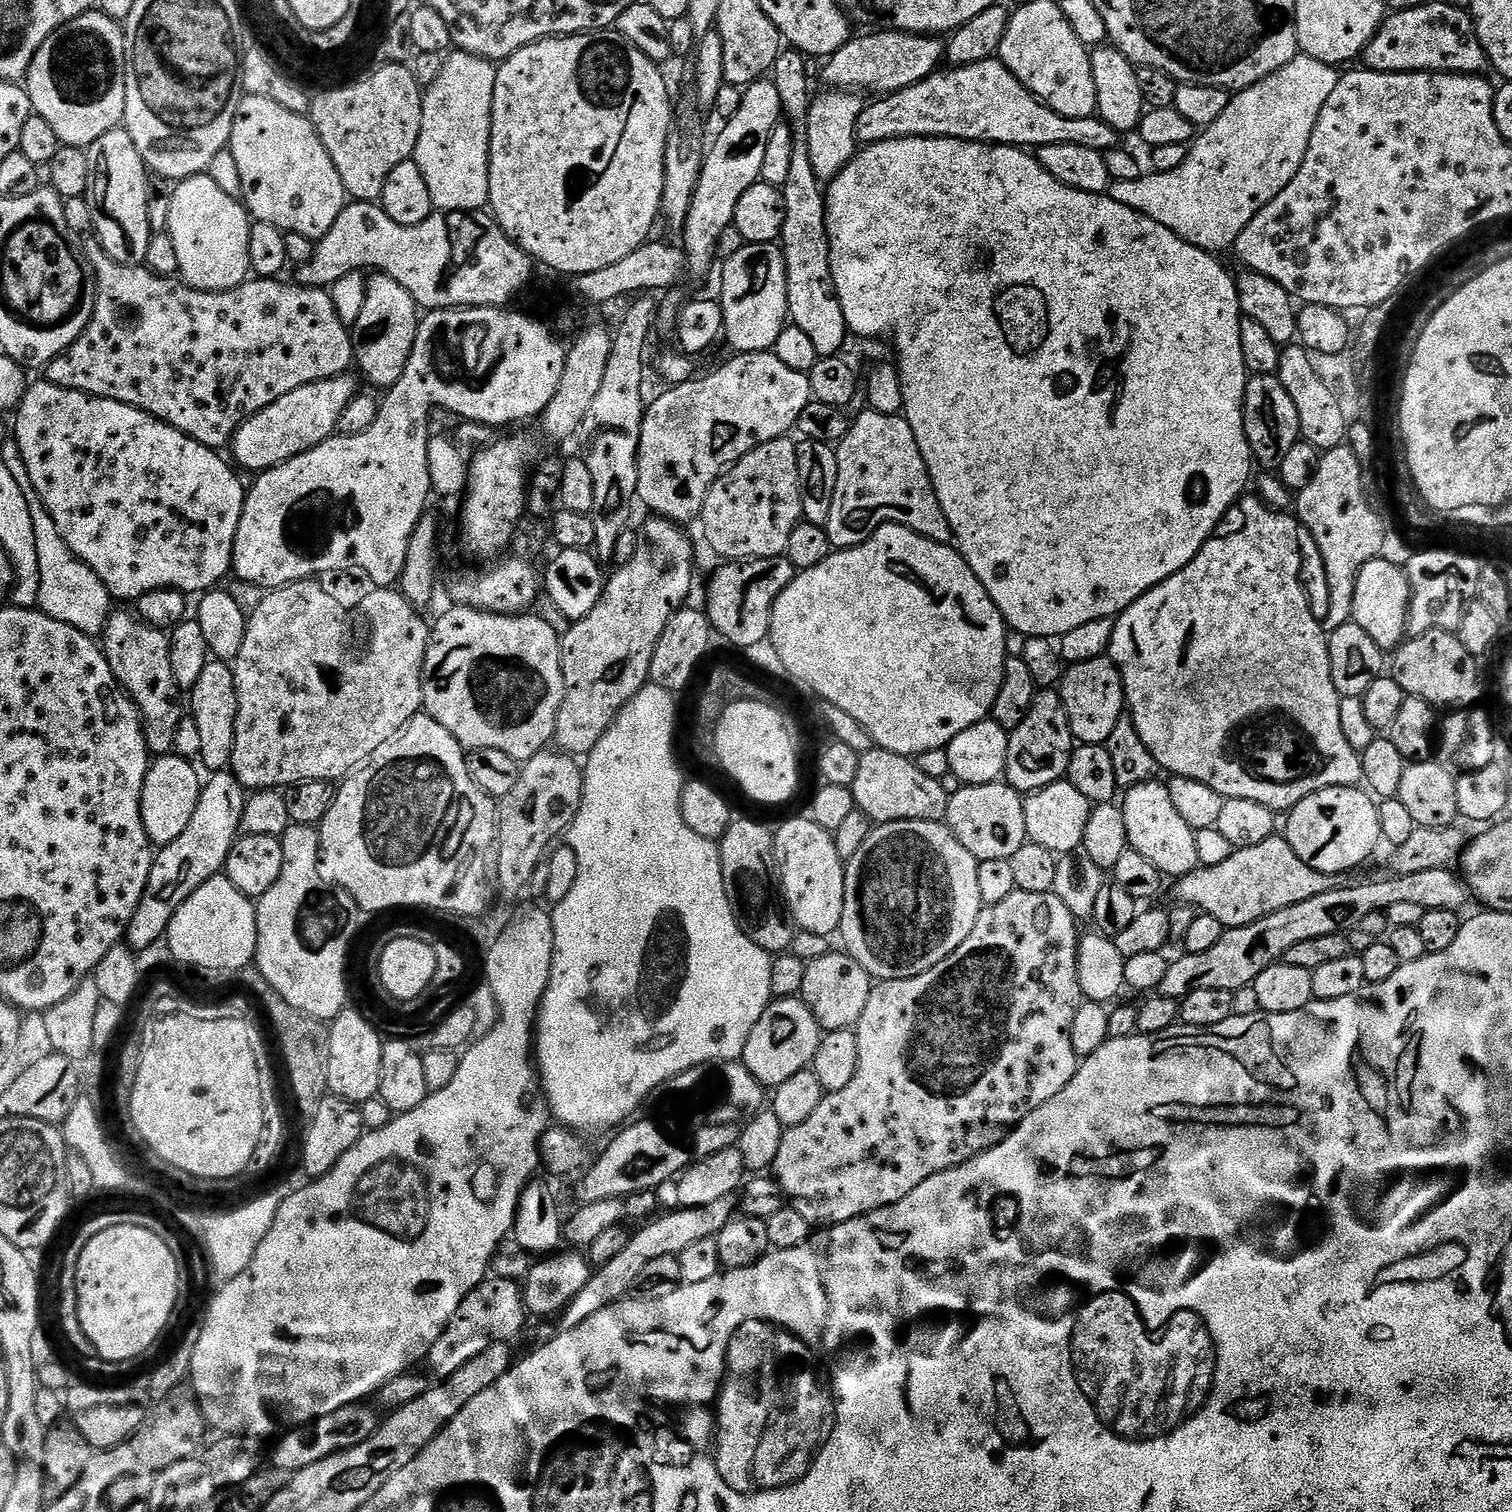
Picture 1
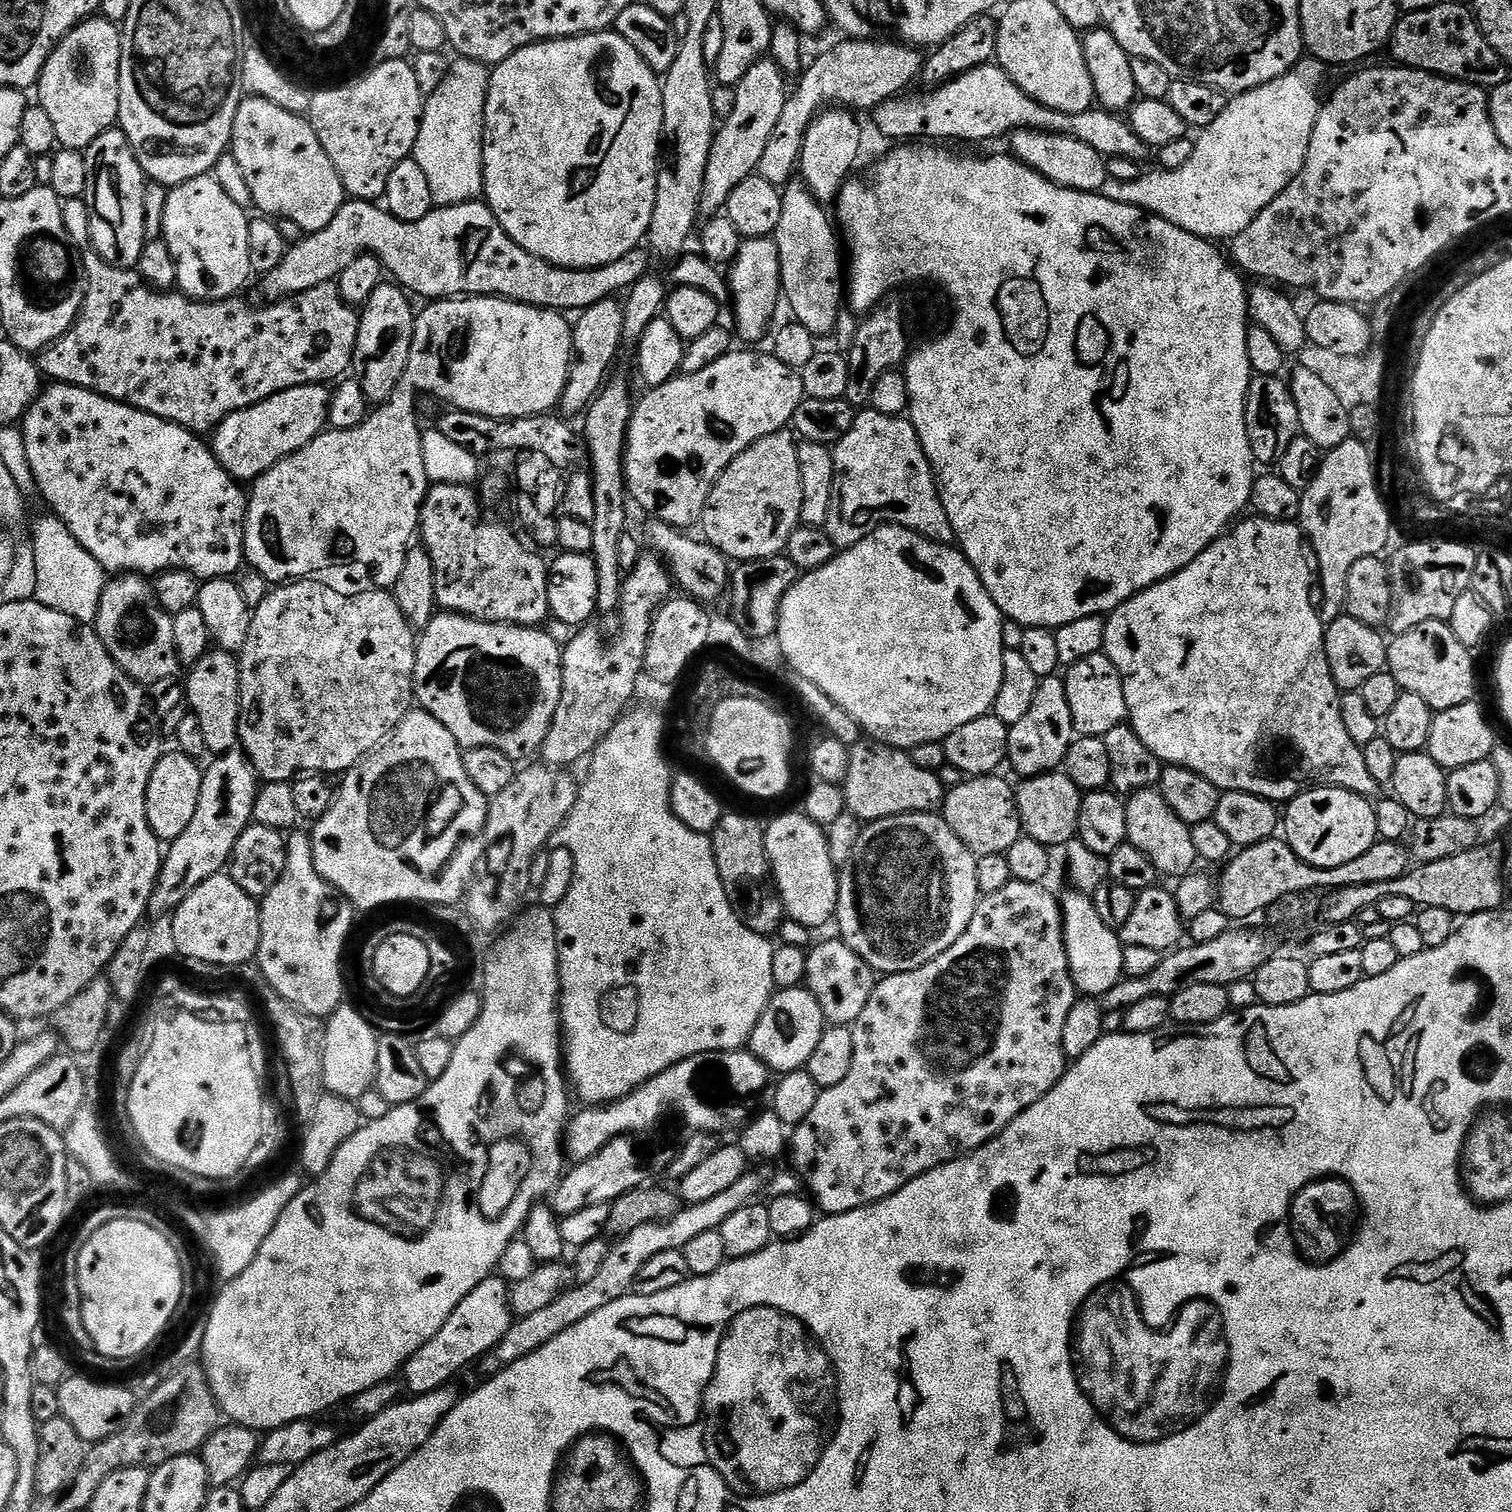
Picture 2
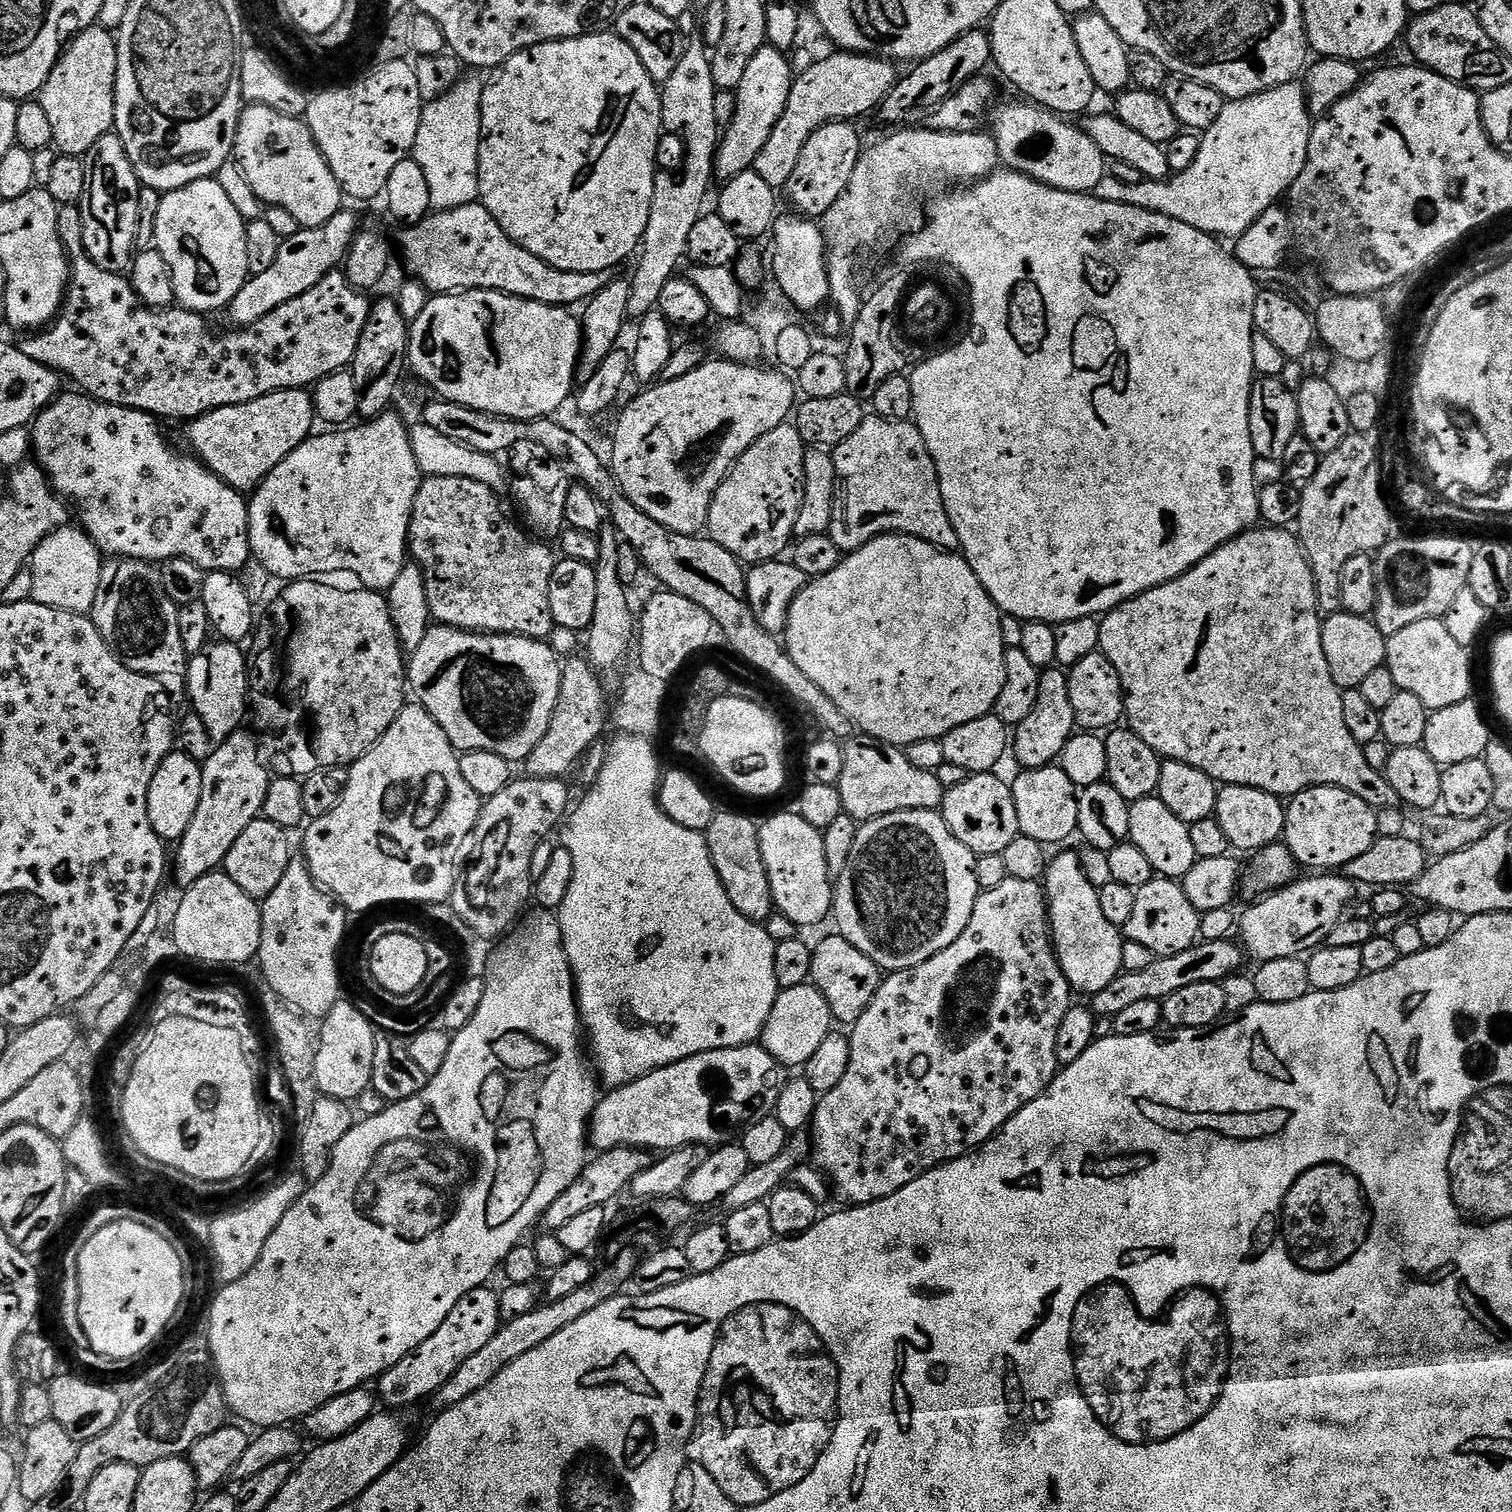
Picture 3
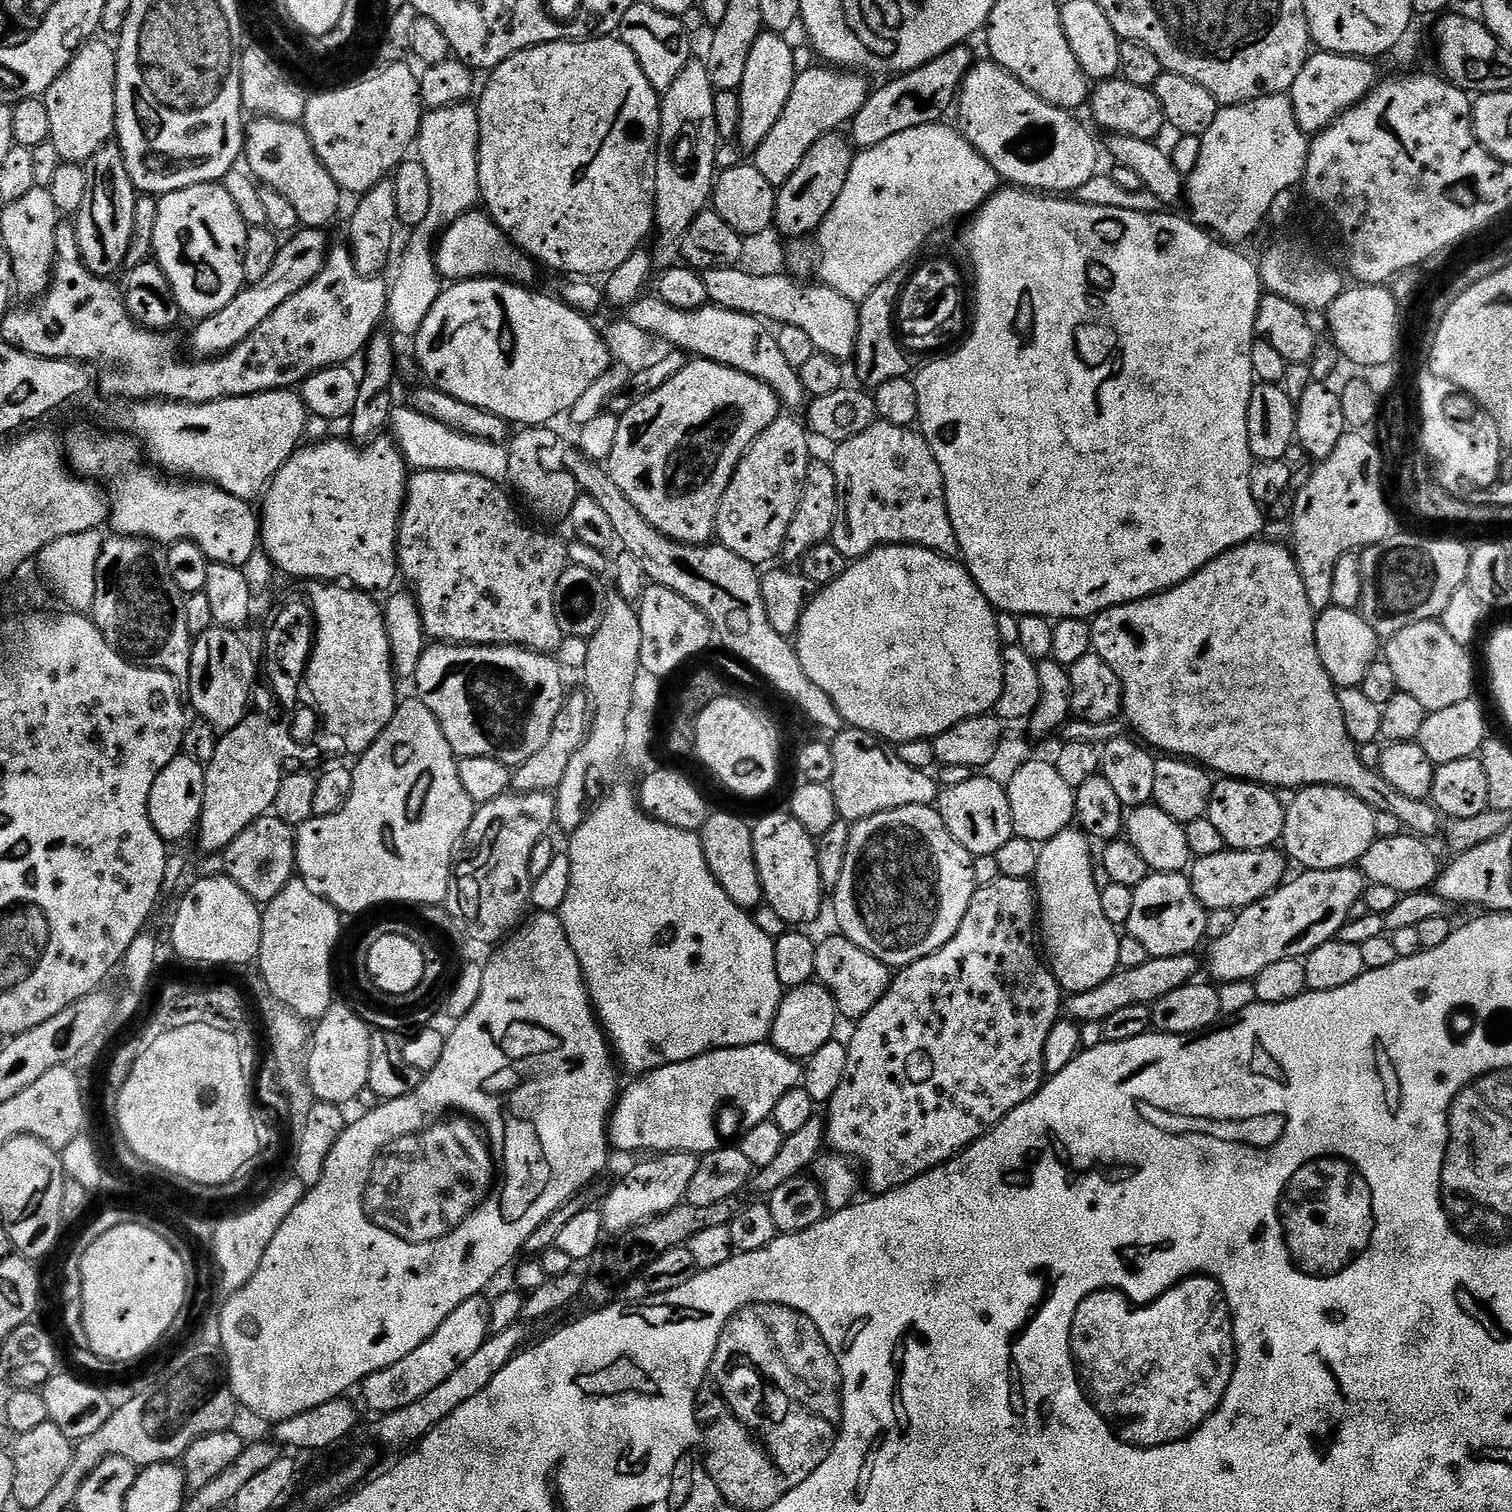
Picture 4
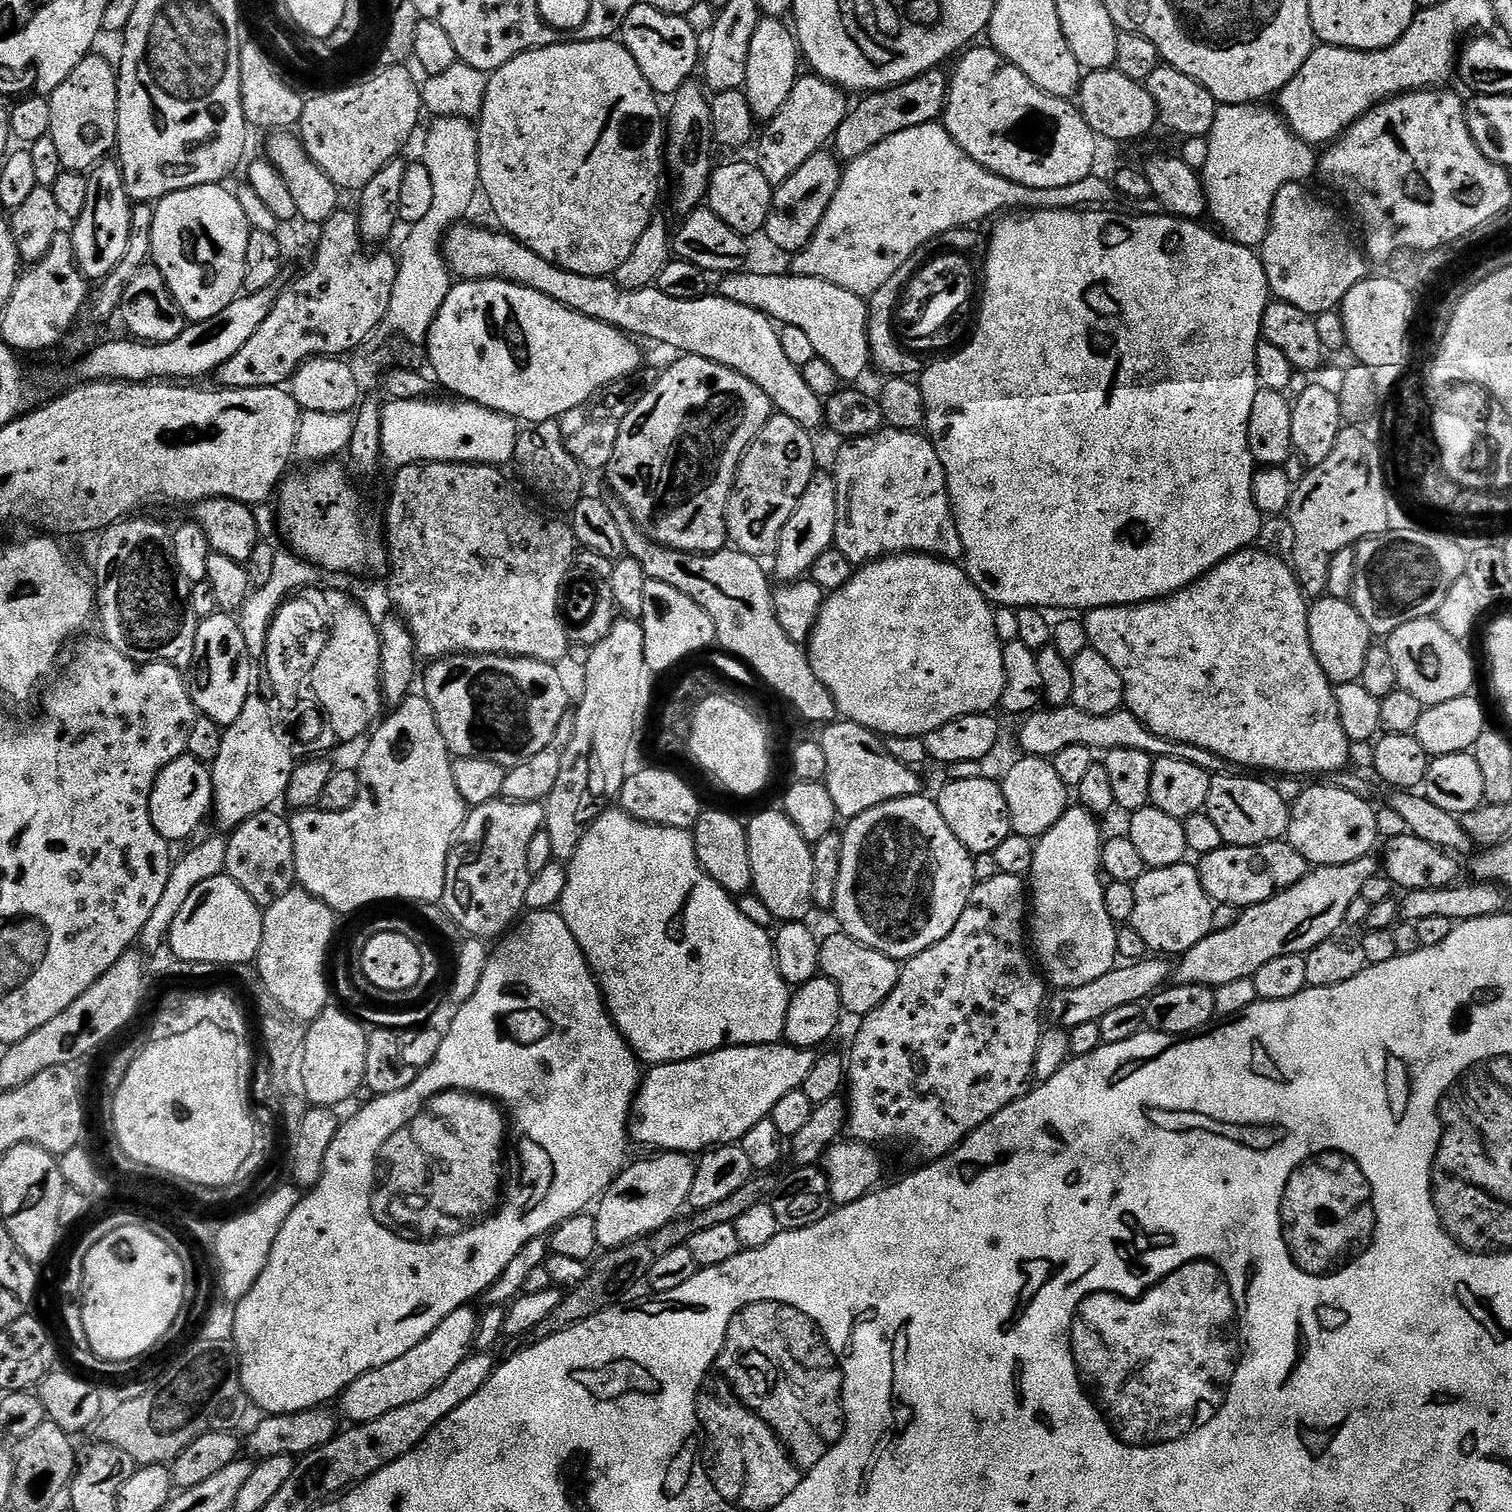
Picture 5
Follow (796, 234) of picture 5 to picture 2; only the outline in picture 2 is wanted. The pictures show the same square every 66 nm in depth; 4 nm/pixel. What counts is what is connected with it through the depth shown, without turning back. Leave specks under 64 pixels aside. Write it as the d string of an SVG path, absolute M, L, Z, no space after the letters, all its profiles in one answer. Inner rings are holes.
M832 106L814 117L806 130L800 151L798 176L818 201L835 201L844 183L853 175L852 167L860 156L860 124L852 116L855 115L851 111Z

